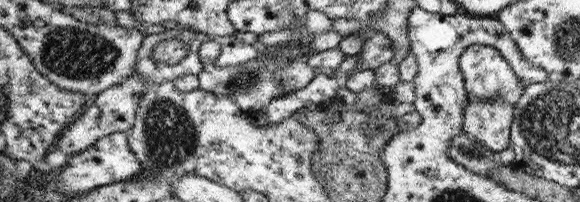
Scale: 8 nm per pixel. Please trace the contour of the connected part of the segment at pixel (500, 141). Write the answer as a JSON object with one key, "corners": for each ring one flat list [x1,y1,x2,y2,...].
{"corners":[[471,99,463,113,463,132,493,152,502,152,511,141,514,107,501,100]]}

